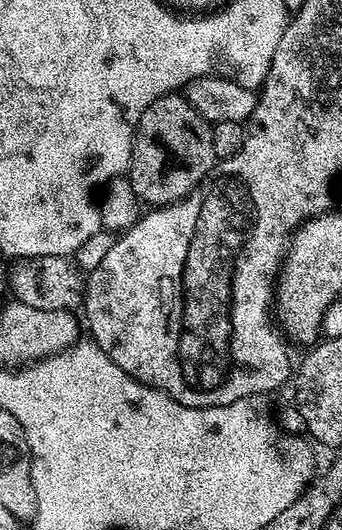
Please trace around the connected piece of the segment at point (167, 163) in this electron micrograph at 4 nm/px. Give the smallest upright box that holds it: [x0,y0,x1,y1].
[128,93,216,206]

